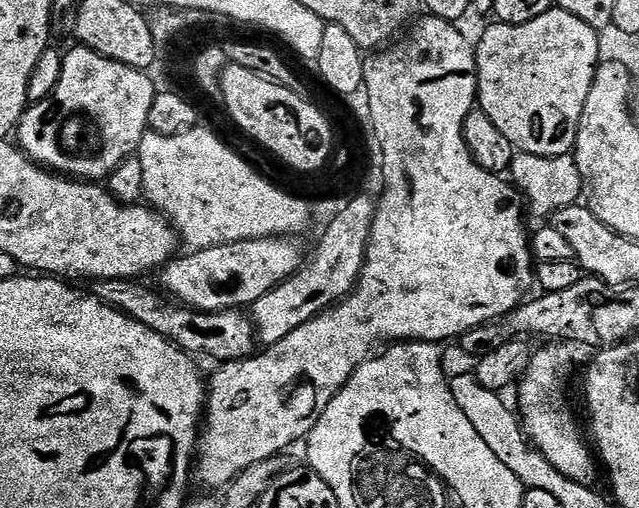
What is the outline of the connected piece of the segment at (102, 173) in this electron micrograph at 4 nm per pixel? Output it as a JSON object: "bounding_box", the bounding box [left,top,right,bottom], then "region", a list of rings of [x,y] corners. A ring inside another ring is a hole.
{"bounding_box":[18,44,158,183],"region":[[[77,44],[75,48],[64,53],[62,79],[58,79],[55,91],[46,100],[29,104],[24,110],[18,126],[18,145],[37,165],[72,179],[96,183],[107,179],[127,157],[139,150],[141,139],[149,132],[150,107],[158,89],[147,72],[131,69],[104,53],[87,49],[85,45]]]}

